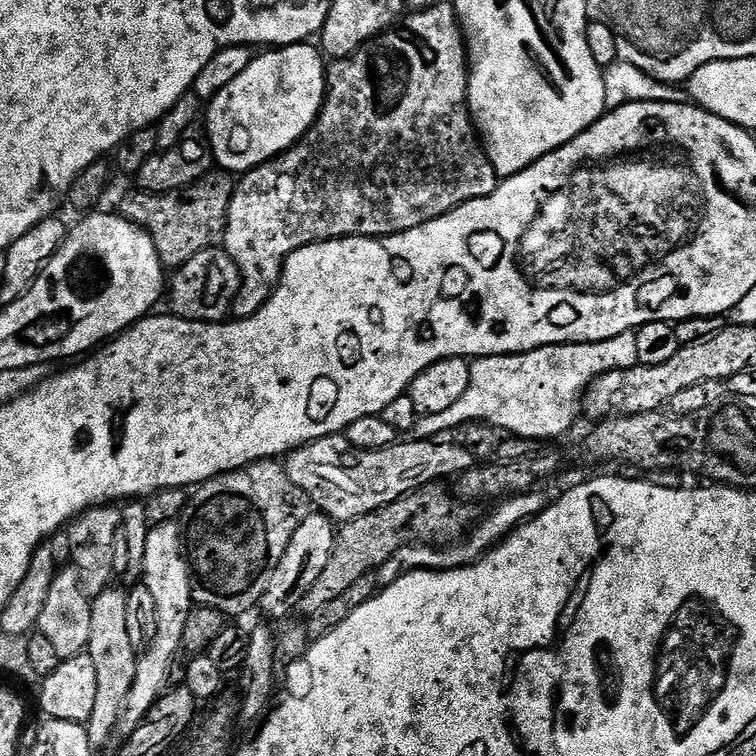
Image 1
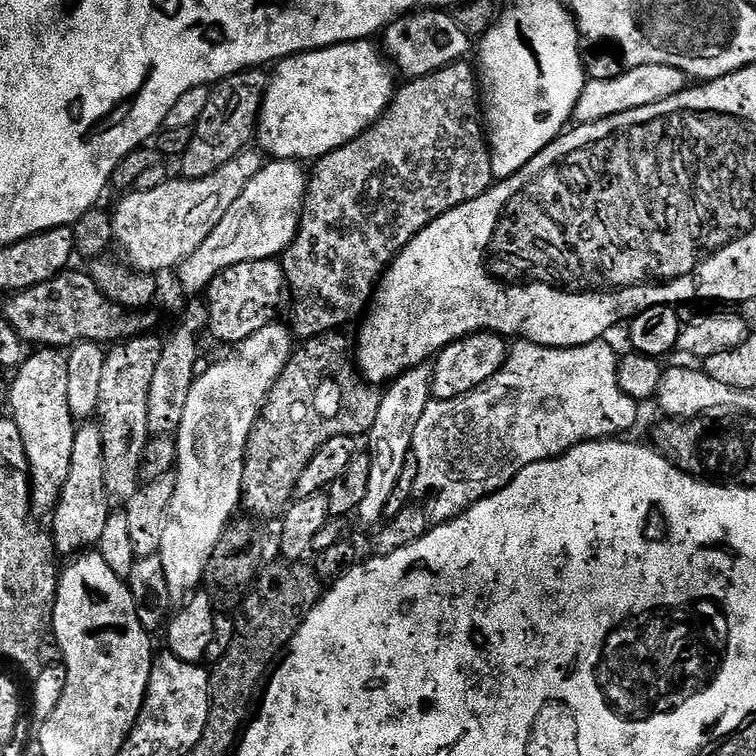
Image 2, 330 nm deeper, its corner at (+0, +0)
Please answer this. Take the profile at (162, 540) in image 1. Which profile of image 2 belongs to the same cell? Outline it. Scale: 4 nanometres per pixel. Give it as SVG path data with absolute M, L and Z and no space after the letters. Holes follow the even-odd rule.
M273 322L258 330L257 334L252 334L250 338L244 339L243 342L235 347L234 354L222 359L220 362L212 365L208 370L204 369L197 375L196 380L192 383L189 393L189 400L186 402L184 413L182 413L182 426L174 433L176 441L176 449L178 450L178 458L176 459L176 467L174 475L176 477L176 485L174 486L173 500L169 506L169 521L166 530L163 531L162 542L158 555L162 558L162 570L166 574L166 582L170 586L173 597L180 598L185 594L192 594L201 587L204 579L204 571L210 562L210 558L214 554L214 546L218 546L218 542L224 536L224 529L228 527L232 516L242 504L242 493L244 490L244 455L246 454L246 446L248 439L252 433L252 428L256 425L257 418L260 417L265 401L268 399L269 391L273 388L274 382L281 376L282 370L287 366L289 358L294 351L294 336L291 329L287 325L280 325L280 322Z

